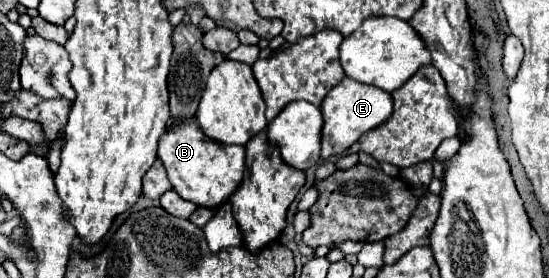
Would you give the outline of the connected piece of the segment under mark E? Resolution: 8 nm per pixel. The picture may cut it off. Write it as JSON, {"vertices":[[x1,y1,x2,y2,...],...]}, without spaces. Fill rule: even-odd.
{"vertices":[[344,77,338,87,334,87,324,103,322,103,322,115,324,115,324,129,322,129,322,159,328,159,332,155,344,153,350,145,354,145,366,131,380,127,384,121,390,119,394,113,392,95,388,91,382,91,374,85,362,85,360,81,354,81,350,77]]}

